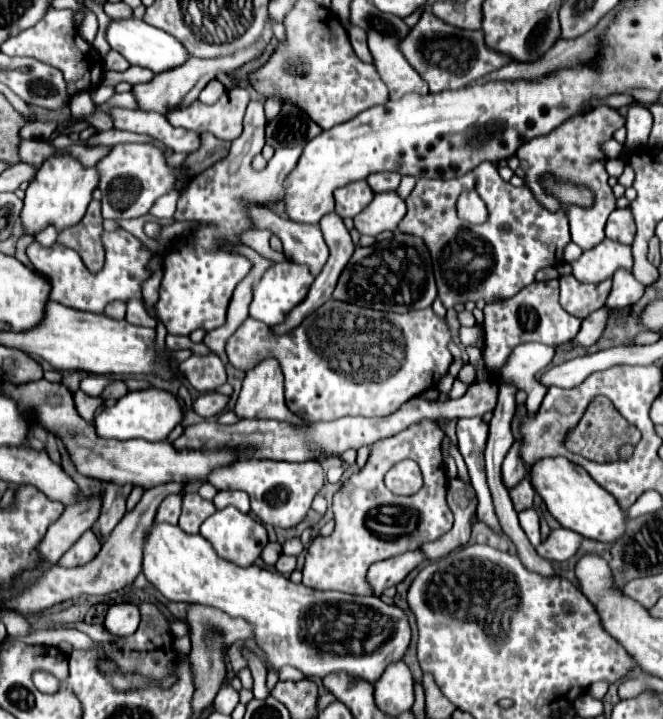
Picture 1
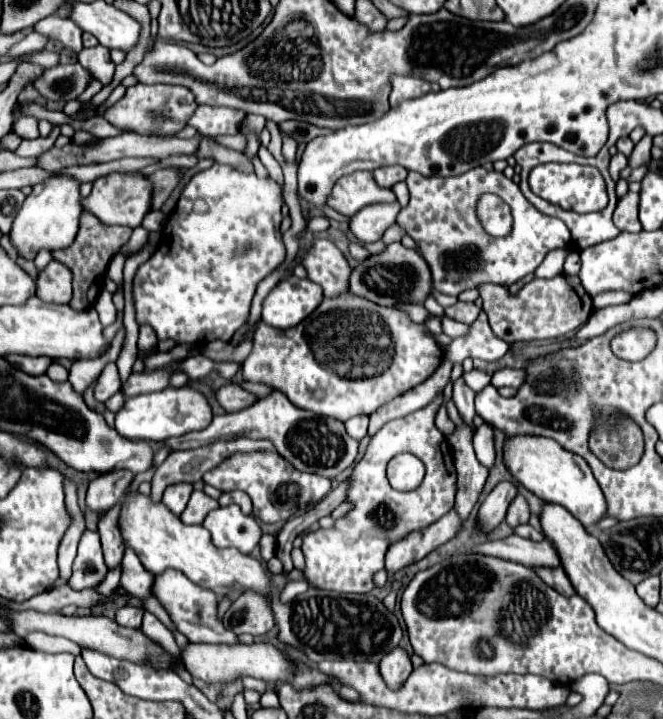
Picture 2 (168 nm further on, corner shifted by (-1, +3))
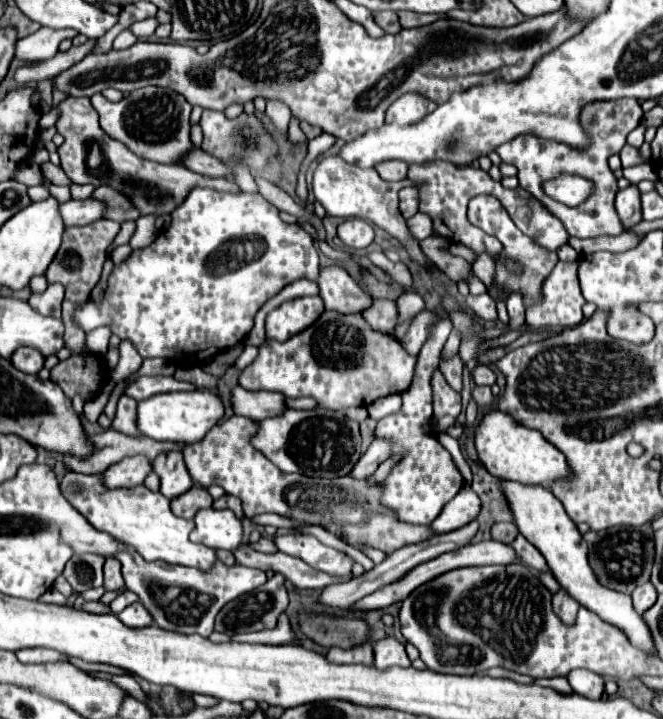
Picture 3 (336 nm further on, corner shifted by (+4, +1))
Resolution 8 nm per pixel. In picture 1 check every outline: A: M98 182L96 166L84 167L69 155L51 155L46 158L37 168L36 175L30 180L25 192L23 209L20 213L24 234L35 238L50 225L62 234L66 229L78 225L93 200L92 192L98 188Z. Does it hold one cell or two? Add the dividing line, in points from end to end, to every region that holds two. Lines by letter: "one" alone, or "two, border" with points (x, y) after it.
A: one

